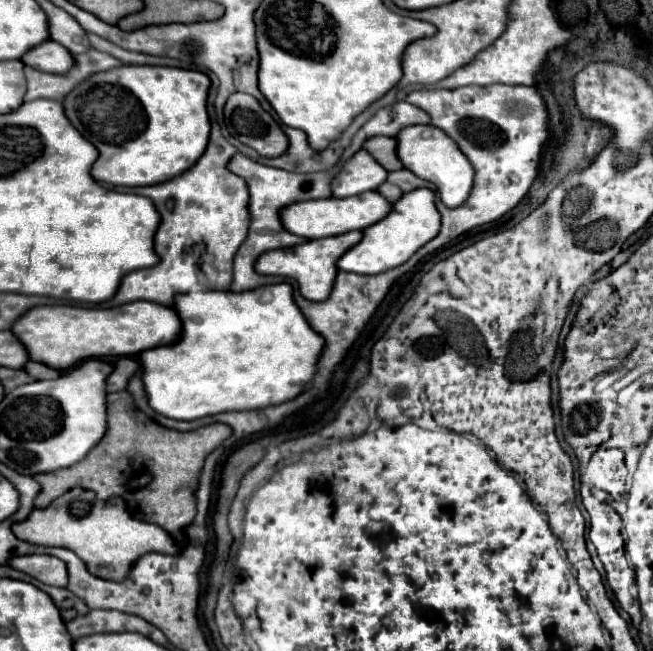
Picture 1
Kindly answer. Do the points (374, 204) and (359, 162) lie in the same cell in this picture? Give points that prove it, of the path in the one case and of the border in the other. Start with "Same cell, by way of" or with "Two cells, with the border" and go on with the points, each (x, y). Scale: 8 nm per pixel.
Two cells, with the border (331, 196), (335, 198), (350, 198), (354, 195), (365, 194), (366, 191), (377, 192)

